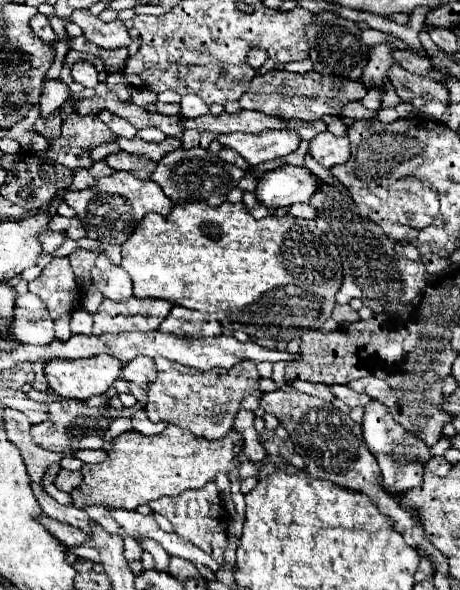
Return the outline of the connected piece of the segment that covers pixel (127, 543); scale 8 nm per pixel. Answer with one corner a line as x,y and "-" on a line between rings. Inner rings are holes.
118,530
118,534
124,538
124,556
128,562
140,562
144,550
140,548
138,542
134,542
132,538
128,538
128,534
124,534
124,530

